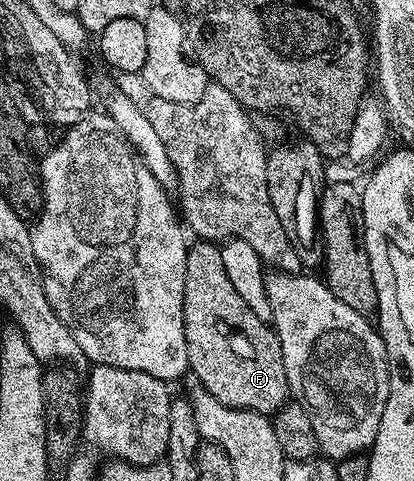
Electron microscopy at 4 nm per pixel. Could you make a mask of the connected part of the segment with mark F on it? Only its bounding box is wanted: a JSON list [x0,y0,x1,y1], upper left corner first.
[184,241,290,416]

